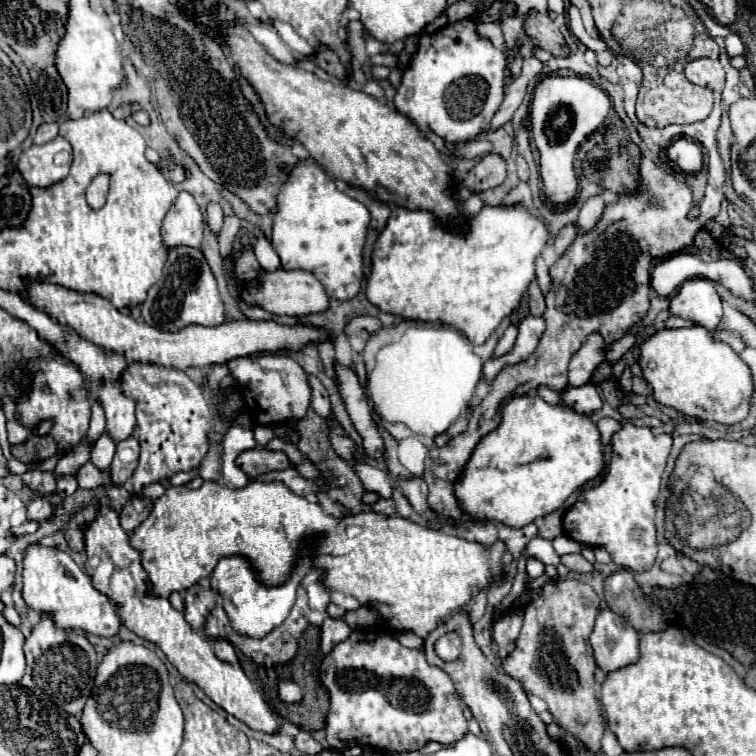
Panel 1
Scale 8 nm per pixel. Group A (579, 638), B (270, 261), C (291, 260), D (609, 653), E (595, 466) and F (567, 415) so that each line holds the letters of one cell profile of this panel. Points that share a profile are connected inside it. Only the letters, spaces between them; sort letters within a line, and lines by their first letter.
A
B
C
D
E F

